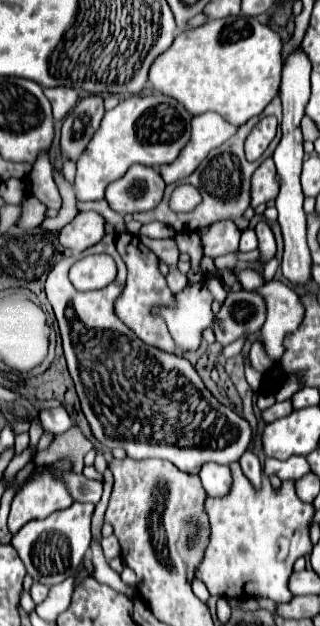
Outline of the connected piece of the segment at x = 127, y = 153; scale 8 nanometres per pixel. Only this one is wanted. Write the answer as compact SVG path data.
M134 95L130 99L120 101L114 109L106 111L98 131L76 161L76 201L102 199L104 187L120 179L134 163L160 167L164 163L174 161L182 151L182 145L190 141L190 119L192 115L186 113L186 109L178 105L178 101L166 95Z

